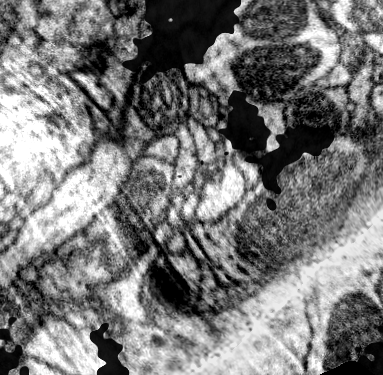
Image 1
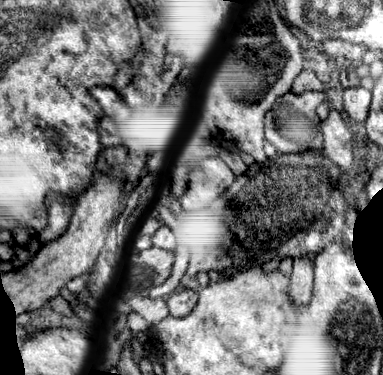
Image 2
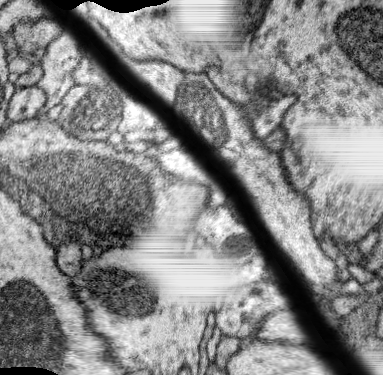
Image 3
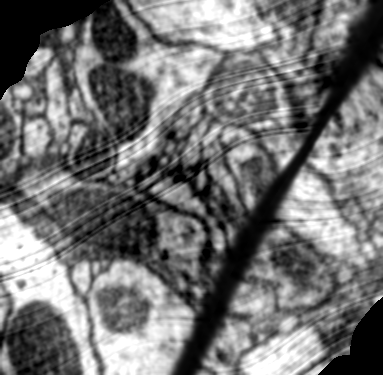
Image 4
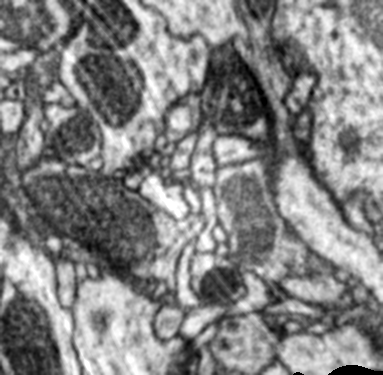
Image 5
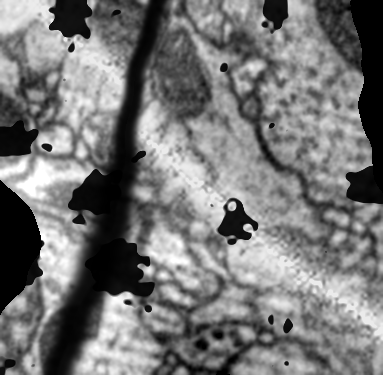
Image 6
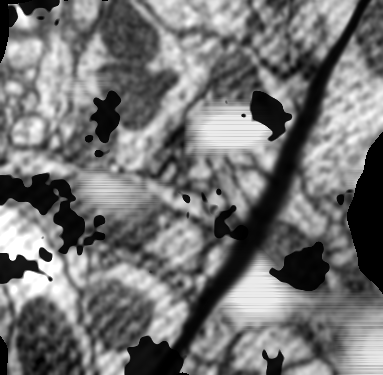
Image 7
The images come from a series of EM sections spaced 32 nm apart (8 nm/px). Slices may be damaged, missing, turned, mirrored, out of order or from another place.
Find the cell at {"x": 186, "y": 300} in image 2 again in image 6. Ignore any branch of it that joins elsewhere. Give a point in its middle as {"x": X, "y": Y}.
{"x": 162, "y": 319}

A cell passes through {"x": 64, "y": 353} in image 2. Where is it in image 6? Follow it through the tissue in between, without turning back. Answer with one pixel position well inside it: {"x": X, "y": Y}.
{"x": 269, "y": 368}

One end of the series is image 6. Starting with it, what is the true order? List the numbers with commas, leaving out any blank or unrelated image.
6, 7, 3, 4, 1, 5, 2

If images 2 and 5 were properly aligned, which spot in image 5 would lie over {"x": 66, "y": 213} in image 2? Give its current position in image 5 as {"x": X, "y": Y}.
{"x": 345, "y": 206}

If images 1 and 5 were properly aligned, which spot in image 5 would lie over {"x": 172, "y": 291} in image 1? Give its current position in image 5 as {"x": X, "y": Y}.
{"x": 214, "y": 284}

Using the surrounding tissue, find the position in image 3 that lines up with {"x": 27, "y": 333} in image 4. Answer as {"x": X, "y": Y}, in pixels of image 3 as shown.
{"x": 9, "y": 307}

